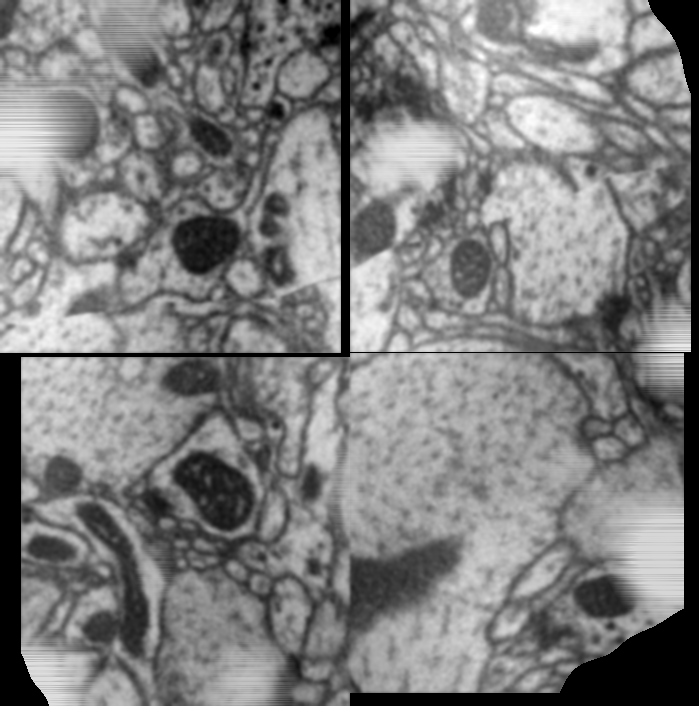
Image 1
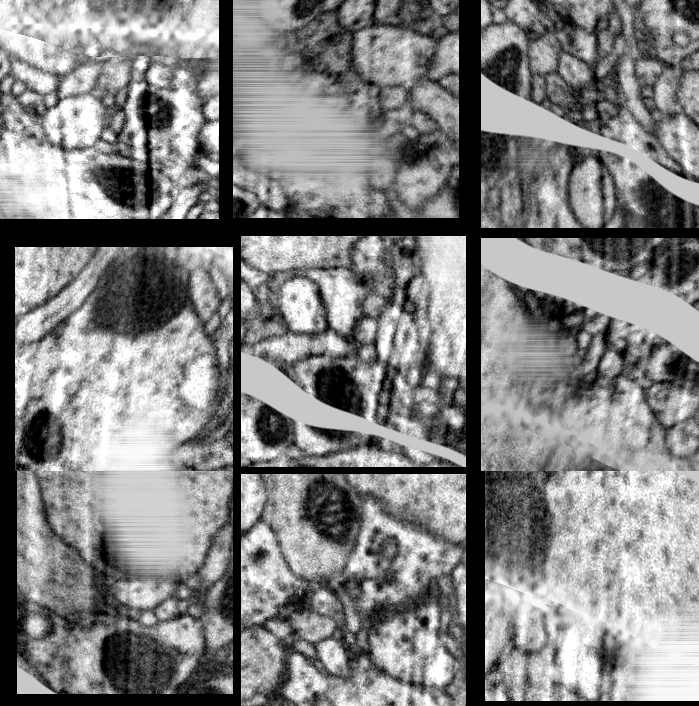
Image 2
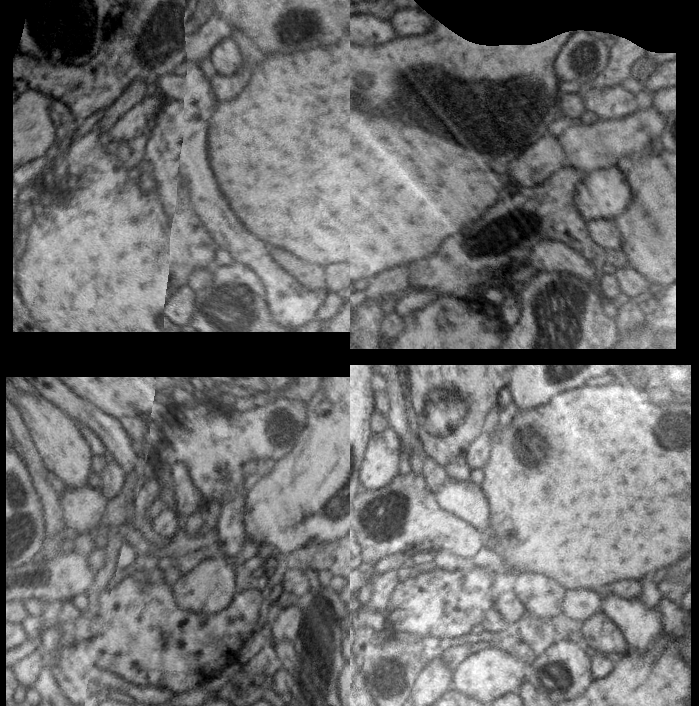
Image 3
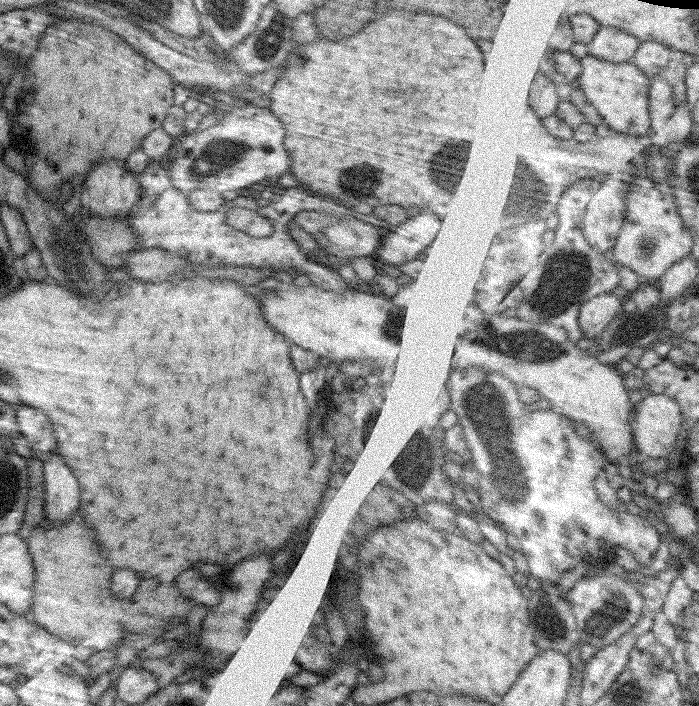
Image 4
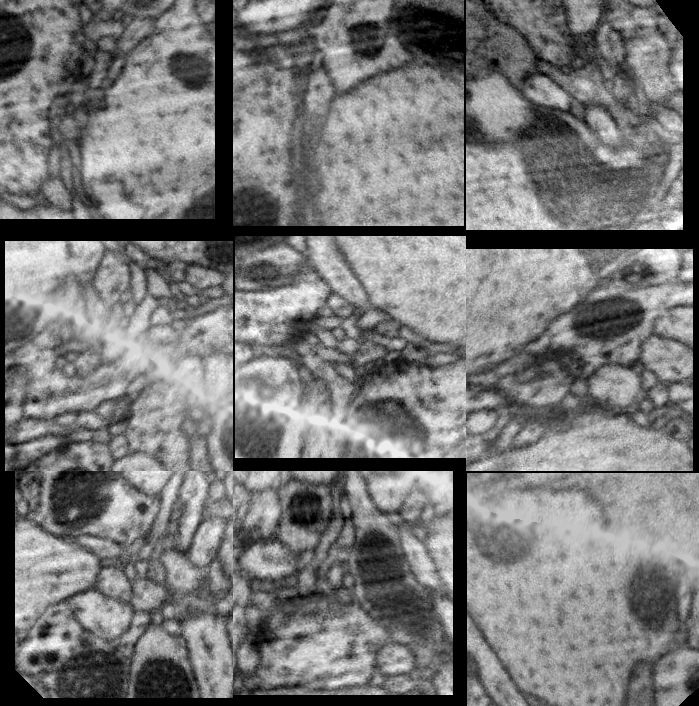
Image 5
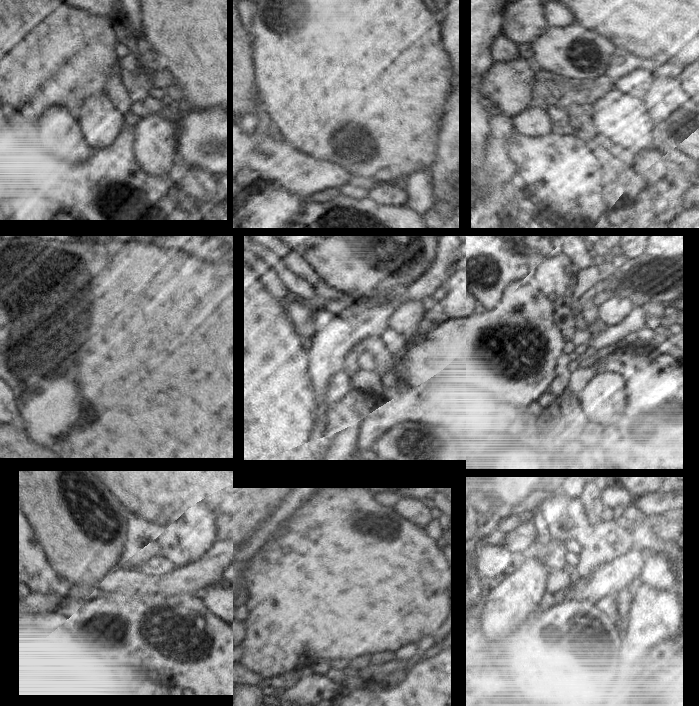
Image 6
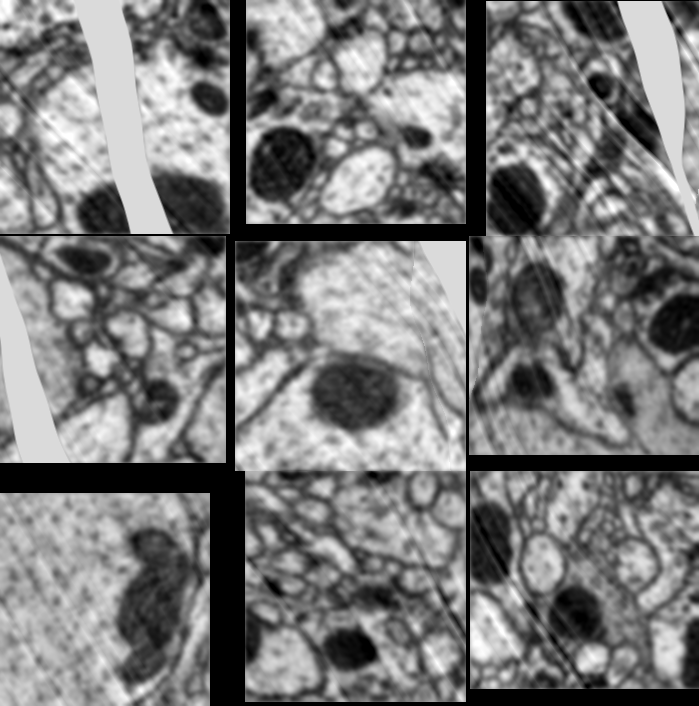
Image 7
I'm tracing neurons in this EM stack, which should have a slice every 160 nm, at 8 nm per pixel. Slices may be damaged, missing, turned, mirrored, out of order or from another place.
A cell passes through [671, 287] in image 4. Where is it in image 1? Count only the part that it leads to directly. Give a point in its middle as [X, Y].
[148, 131]

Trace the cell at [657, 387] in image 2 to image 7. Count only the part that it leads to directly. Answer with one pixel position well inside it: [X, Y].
[635, 557]

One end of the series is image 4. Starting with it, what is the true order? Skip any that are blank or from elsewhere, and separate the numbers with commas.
4, 1, 3, 6, 5, 2, 7

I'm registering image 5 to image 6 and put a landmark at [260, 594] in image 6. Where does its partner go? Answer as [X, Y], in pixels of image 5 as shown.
[238, 92]

